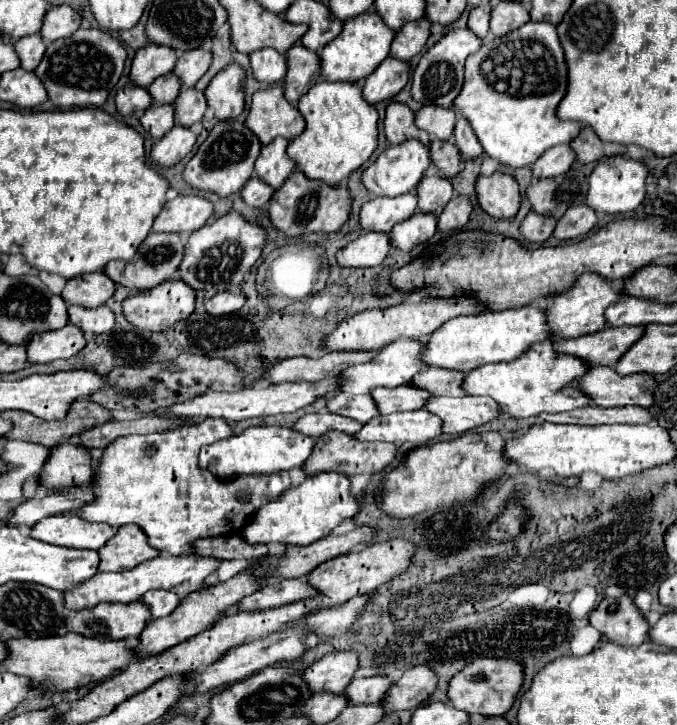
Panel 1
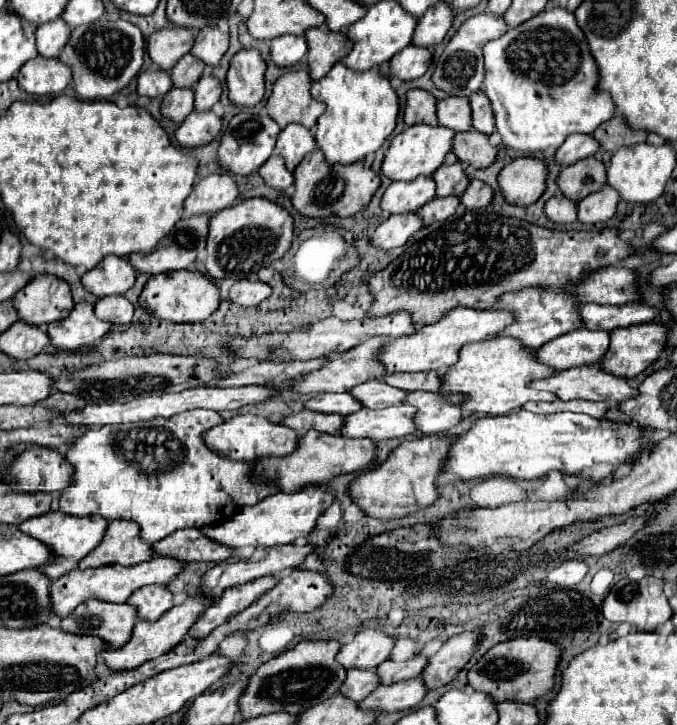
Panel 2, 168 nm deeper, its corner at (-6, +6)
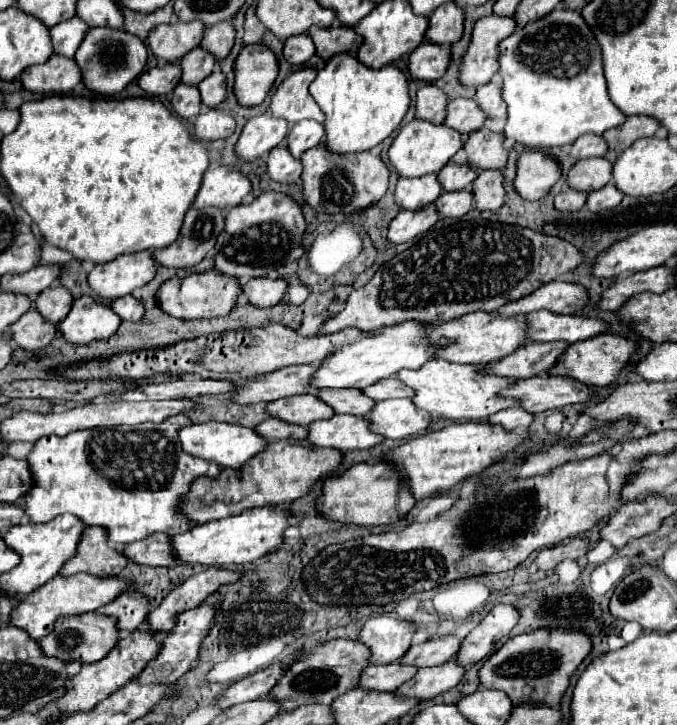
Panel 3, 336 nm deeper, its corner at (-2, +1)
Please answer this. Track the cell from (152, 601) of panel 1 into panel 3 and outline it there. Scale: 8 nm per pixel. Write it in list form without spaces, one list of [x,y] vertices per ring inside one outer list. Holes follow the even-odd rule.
[[[124,591],[112,603],[98,607],[96,613],[116,617],[118,629],[136,631],[144,623],[146,615],[148,615],[146,605],[148,605],[148,599],[142,593],[138,593],[138,591]]]

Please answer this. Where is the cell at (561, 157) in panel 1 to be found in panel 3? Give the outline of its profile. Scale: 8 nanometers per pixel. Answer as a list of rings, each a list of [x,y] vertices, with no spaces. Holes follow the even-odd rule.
[[[586,133],[586,135],[578,137],[570,147],[570,155],[574,159],[586,159],[586,157],[604,155],[606,151],[608,151],[608,143],[604,141],[602,135],[594,135],[594,133]]]

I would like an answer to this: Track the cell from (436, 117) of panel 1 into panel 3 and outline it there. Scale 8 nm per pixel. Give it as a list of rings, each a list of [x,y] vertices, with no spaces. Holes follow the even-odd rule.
[[[454,99],[450,101],[448,105],[448,115],[446,115],[446,125],[464,133],[464,135],[470,135],[474,131],[478,131],[484,121],[486,121],[486,113],[478,107],[476,99]]]

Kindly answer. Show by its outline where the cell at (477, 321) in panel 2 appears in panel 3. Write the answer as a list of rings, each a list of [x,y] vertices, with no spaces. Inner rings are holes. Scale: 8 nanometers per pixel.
[[[404,321],[398,325],[388,325],[376,331],[372,337],[362,337],[356,343],[344,345],[328,355],[310,379],[312,389],[326,389],[326,387],[346,387],[346,389],[362,389],[368,387],[370,383],[376,383],[378,379],[394,375],[394,371],[400,369],[416,369],[422,367],[422,363],[430,361],[430,347],[422,343],[422,323],[414,321]]]

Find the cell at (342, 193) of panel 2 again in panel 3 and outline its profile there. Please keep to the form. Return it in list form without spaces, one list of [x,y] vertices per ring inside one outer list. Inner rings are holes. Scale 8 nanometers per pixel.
[[[320,143],[318,147],[312,147],[310,151],[306,151],[302,155],[302,165],[304,165],[302,187],[304,187],[306,203],[320,213],[352,213],[352,211],[366,209],[366,207],[378,203],[380,197],[388,189],[390,171],[388,171],[386,163],[380,159],[380,155],[374,155],[370,151],[362,151],[358,155],[334,155],[332,151],[326,151],[326,143]]]

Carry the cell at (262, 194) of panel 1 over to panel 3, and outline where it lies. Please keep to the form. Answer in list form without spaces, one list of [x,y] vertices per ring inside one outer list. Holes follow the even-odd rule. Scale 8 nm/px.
[[[282,143],[268,153],[268,175],[278,183],[296,183],[302,175],[302,163]]]

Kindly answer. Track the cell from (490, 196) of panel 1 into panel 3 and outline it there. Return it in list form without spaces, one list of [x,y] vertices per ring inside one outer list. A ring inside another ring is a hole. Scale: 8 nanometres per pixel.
[[[526,151],[518,159],[514,187],[524,199],[536,201],[550,191],[550,187],[560,179],[560,175],[562,173],[554,157],[540,151]]]

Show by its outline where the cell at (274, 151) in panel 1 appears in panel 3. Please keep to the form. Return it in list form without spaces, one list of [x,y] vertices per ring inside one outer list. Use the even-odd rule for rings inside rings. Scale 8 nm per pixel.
[[[298,121],[288,137],[286,137],[286,145],[292,151],[294,157],[300,157],[304,151],[308,151],[310,147],[316,147],[318,143],[322,143],[324,139],[324,125],[318,121]]]

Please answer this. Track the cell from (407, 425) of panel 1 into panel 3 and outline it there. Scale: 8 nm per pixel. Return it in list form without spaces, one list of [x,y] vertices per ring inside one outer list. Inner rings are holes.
[[[332,415],[330,419],[314,421],[308,425],[308,441],[314,447],[332,447],[340,453],[352,451],[350,447],[368,449],[380,443],[384,437],[374,435],[366,427],[364,417],[354,415]]]

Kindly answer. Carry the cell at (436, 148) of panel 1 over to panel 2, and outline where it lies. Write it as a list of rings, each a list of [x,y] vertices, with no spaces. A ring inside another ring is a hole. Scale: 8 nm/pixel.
[[[476,130],[458,132],[452,140],[452,152],[458,156],[458,160],[472,168],[486,168],[496,158],[496,148],[488,144],[486,134],[478,134]]]

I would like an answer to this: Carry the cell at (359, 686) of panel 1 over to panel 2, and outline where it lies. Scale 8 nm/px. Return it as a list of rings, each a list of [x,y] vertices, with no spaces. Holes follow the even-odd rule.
[[[414,656],[406,662],[392,662],[392,660],[386,660],[382,662],[378,668],[376,668],[376,674],[380,678],[380,684],[388,686],[392,682],[400,682],[400,680],[410,680],[410,678],[416,678],[424,666],[426,666],[426,658],[424,656]]]

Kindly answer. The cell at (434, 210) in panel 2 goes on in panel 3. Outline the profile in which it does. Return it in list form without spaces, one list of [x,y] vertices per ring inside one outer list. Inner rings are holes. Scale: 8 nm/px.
[[[460,189],[460,191],[446,191],[436,201],[438,213],[442,217],[464,217],[474,207],[474,193],[472,189]]]

